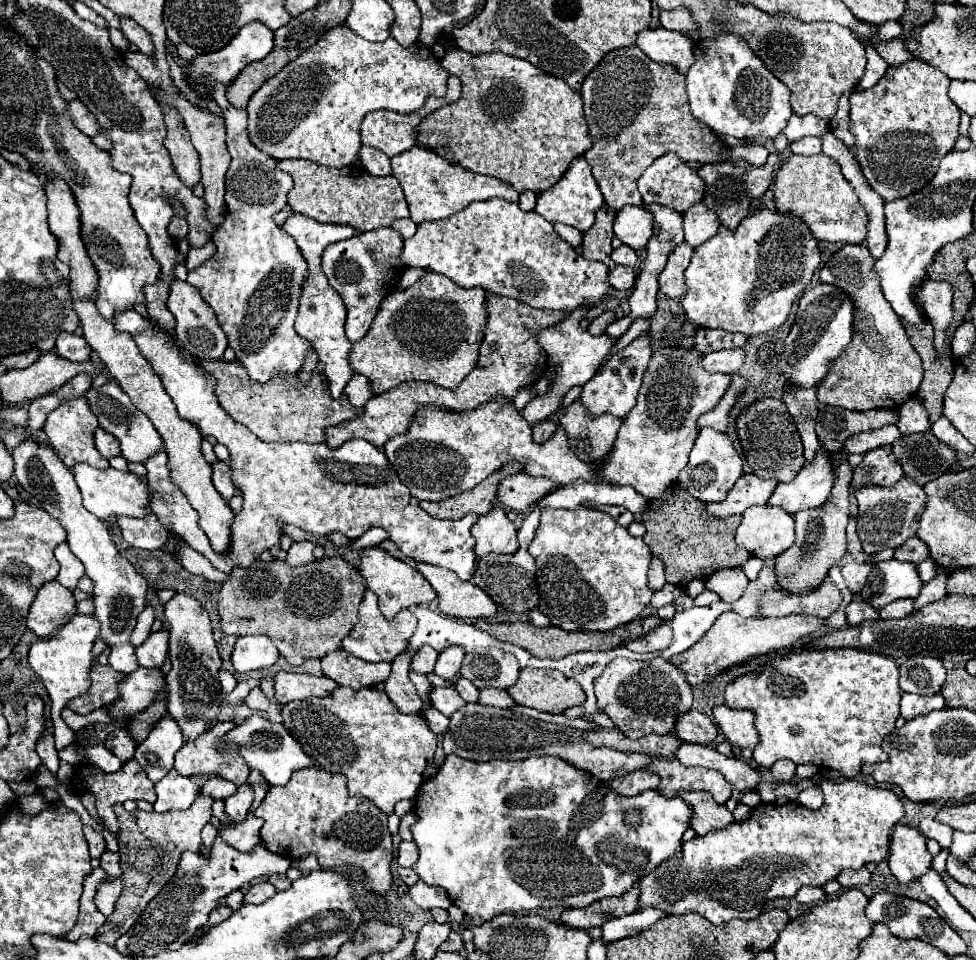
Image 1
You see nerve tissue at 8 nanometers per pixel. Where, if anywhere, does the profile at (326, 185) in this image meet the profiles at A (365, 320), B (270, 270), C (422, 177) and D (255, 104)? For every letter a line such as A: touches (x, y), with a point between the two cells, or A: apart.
A: touches (374, 229)
B: touches (290, 178)
C: touches (403, 193)
D: touches (316, 162)

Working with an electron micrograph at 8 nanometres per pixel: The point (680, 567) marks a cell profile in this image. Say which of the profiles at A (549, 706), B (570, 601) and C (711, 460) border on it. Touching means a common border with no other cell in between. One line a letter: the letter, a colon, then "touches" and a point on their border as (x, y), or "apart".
A: apart
B: touches (648, 546)
C: touches (690, 494)

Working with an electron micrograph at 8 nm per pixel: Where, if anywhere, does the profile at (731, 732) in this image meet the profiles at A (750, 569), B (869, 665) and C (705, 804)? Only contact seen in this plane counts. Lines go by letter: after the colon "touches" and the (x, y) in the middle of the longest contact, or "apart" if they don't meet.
A: apart
B: touches (753, 720)
C: apart

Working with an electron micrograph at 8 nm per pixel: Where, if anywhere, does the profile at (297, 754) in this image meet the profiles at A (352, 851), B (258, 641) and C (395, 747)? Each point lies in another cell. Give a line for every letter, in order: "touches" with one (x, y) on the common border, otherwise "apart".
A: touches (291, 776)
B: apart
C: touches (298, 743)

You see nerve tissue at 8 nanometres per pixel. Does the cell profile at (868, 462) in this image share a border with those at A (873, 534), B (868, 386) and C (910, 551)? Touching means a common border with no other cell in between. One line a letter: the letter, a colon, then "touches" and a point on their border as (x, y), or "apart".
A: touches (879, 484)
B: apart
C: apart

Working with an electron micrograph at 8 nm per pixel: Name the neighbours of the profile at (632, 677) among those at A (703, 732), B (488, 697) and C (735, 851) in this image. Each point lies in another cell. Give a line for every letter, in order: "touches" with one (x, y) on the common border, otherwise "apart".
A: touches (679, 718)
B: apart
C: apart

